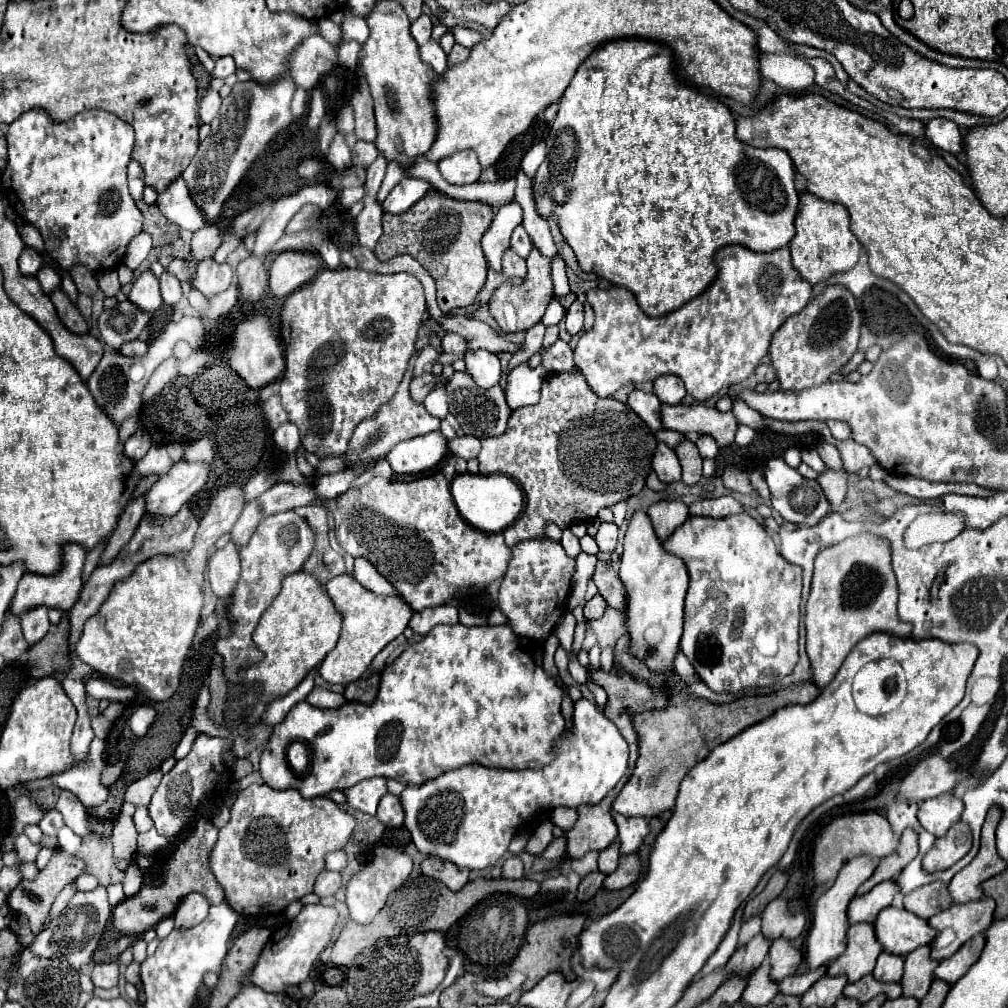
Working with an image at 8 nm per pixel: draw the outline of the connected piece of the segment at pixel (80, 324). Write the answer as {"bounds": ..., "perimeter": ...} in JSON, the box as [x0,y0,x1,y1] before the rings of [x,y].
{"bounds":[50,290,88,336],"perimeter":[[[56,290],[56,292],[50,296],[50,300],[54,302],[56,312],[58,312],[62,324],[64,324],[70,332],[80,334],[80,336],[82,336],[82,334],[88,334],[88,326],[86,326],[82,314],[78,312],[76,306],[72,306],[72,302],[68,300],[68,296],[62,294],[62,290]]]}

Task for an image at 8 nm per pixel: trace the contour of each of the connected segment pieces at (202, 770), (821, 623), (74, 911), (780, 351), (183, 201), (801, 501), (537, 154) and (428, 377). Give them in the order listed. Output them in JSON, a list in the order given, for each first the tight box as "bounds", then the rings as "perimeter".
[{"bounds":[148,734,232,840],"perimeter":[[[200,734],[194,740],[194,746],[188,752],[188,756],[178,760],[176,766],[168,774],[162,776],[162,782],[158,784],[158,788],[152,796],[152,804],[148,808],[150,818],[154,820],[154,826],[156,826],[158,834],[174,840],[192,822],[192,816],[194,816],[198,804],[214,790],[214,786],[218,782],[218,776],[224,772],[222,754],[230,748],[232,748],[232,744],[230,744],[228,738]]]},{"bounds":[806,534,912,690],"perimeter":[[[870,534],[850,538],[824,548],[816,556],[810,598],[806,602],[806,652],[812,666],[812,680],[822,690],[838,672],[850,650],[874,632],[888,632],[908,638],[912,626],[898,620],[898,586],[890,566],[888,542]]]},{"bounds":[28,886,112,970],"perimeter":[[[98,886],[92,892],[76,892],[74,898],[68,902],[66,910],[56,920],[50,920],[50,924],[34,934],[32,942],[28,944],[28,950],[38,958],[60,958],[64,956],[74,970],[80,970],[82,966],[92,962],[92,954],[100,942],[100,936],[106,928],[106,922],[112,914],[112,906],[106,898],[106,888]]]},{"bounds":[770,286,862,392],"perimeter":[[[826,286],[816,298],[812,298],[808,302],[808,306],[798,312],[796,316],[790,316],[776,332],[774,338],[770,340],[770,366],[776,372],[776,380],[780,384],[782,392],[802,392],[802,390],[810,390],[814,386],[820,386],[824,382],[830,380],[832,374],[840,372],[840,368],[854,356],[854,352],[858,350],[858,338],[860,338],[860,326],[862,326],[862,318],[856,306],[854,296],[844,288],[844,286]]]},{"bounds":[156,176,208,232],"perimeter":[[[182,176],[176,178],[162,194],[158,194],[156,206],[170,222],[178,224],[180,228],[184,228],[188,232],[196,232],[196,230],[208,226],[208,220],[204,220],[206,216],[202,214],[198,204],[190,198],[188,186]]]},{"bounds":[763,457,830,526],"perimeter":[[[782,457],[772,458],[766,462],[763,467],[764,476],[766,476],[766,482],[770,486],[770,494],[772,494],[772,506],[774,510],[786,520],[786,522],[792,522],[792,524],[808,524],[808,526],[814,526],[818,524],[830,510],[828,506],[828,500],[820,488],[820,484],[816,480],[808,480],[808,478],[802,478],[798,474],[798,470],[790,468]]]},{"bounds":[522,142,546,178],"perimeter":[[[536,142],[536,144],[528,150],[528,154],[524,156],[524,160],[522,160],[522,170],[524,170],[530,178],[534,178],[538,166],[544,162],[544,158],[546,158],[546,144],[544,144],[544,142]]]},{"bounds":[410,372,444,404],"perimeter":[[[424,372],[424,374],[416,376],[416,378],[412,378],[412,382],[410,382],[410,396],[414,398],[414,402],[422,404],[424,398],[426,398],[426,396],[428,396],[440,382],[444,382],[442,376]]]}]

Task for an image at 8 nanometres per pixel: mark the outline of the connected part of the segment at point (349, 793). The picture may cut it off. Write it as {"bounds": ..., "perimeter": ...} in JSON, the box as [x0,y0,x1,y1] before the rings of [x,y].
{"bounds":[344,778,388,814],"perimeter":[[[370,778],[370,780],[362,780],[356,786],[348,788],[344,794],[346,794],[346,802],[352,808],[362,810],[366,814],[376,814],[376,806],[380,798],[388,794],[388,788],[386,788],[384,778]]]}

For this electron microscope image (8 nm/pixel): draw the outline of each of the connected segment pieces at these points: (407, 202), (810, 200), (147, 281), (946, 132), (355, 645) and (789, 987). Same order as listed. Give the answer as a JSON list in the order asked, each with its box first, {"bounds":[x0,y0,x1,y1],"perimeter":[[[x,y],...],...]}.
[{"bounds":[382,178,432,212],"perimeter":[[[404,178],[400,184],[396,184],[390,194],[386,196],[382,208],[386,212],[404,212],[406,208],[410,208],[414,202],[418,202],[424,192],[432,188],[426,180],[416,180],[416,178]]]},{"bounds":[788,192,862,284],"perimeter":[[[804,192],[800,194],[800,204],[794,224],[796,224],[796,236],[788,244],[792,252],[792,264],[800,272],[800,276],[810,284],[820,282],[830,274],[846,272],[858,262],[862,244],[850,230],[850,214],[844,206],[834,202],[824,202],[814,194]]]},{"bounds":[128,270,162,312],"perimeter":[[[146,270],[138,276],[138,280],[134,282],[128,300],[132,300],[138,308],[146,310],[146,312],[154,312],[158,310],[158,306],[162,304],[162,296],[160,296],[160,282],[154,276],[152,270]]]},{"bounds":[924,118,962,154],"perimeter":[[[932,118],[930,122],[924,124],[924,132],[926,132],[926,138],[934,146],[938,146],[946,152],[952,152],[952,154],[962,152],[962,136],[954,122],[944,120],[944,118]]]},{"bounds":[318,574,412,684],"perimeter":[[[348,574],[336,576],[326,584],[326,592],[332,598],[336,610],[342,614],[342,630],[336,646],[326,654],[324,662],[320,664],[318,672],[328,684],[344,684],[358,680],[368,670],[372,658],[394,638],[398,638],[404,628],[410,622],[412,610],[406,606],[406,602],[398,596],[378,596],[372,590],[366,590],[360,586],[358,580],[354,580]]]},{"bounds":[780,968,826,996],"perimeter":[[[826,968],[816,970],[816,972],[798,974],[798,976],[790,976],[790,978],[786,978],[786,980],[780,982],[780,992],[788,994],[788,996],[802,996],[824,974],[826,974]]]}]

